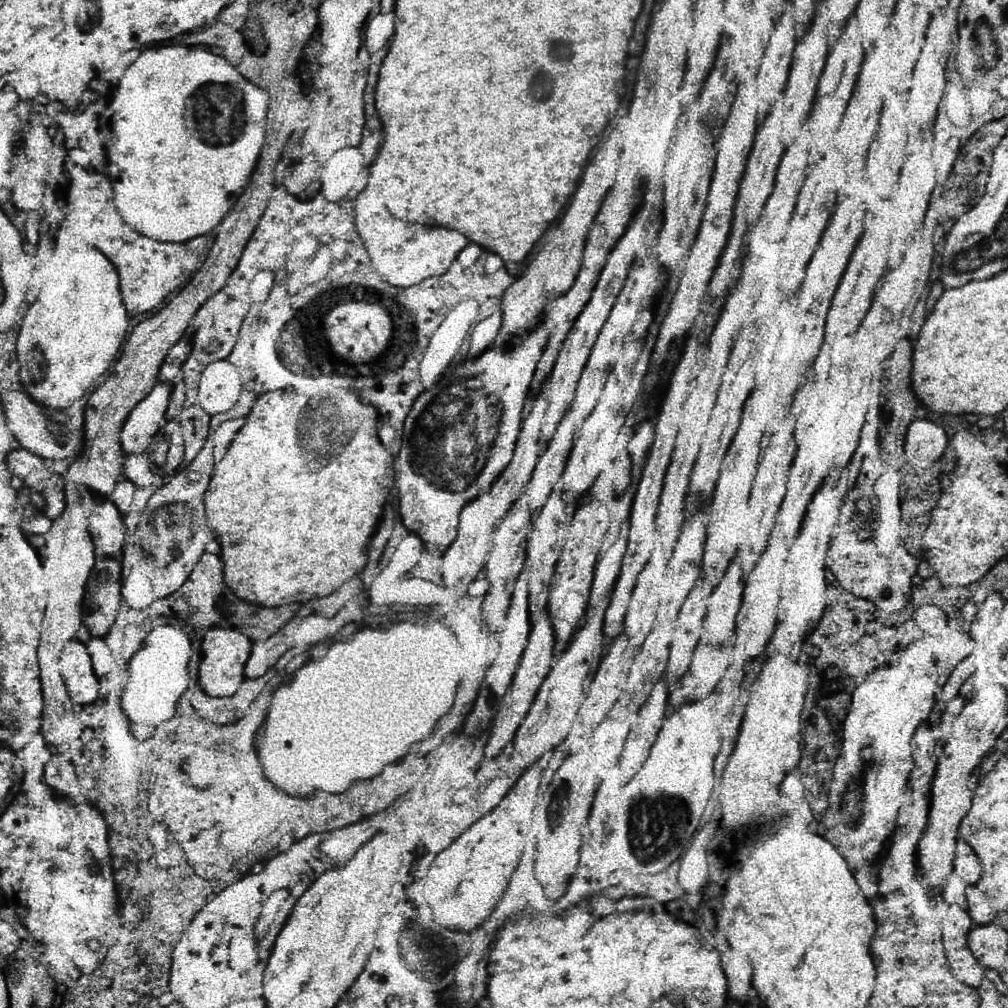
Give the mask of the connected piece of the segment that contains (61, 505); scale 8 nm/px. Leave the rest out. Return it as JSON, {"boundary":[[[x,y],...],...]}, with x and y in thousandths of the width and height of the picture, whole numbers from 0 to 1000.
{"boundary":[[[52,470],[50,478],[50,484],[46,484],[43,491],[47,493],[47,511],[51,515],[57,515],[64,505],[64,487],[61,487],[61,483],[59,483],[59,481],[63,481],[63,485],[64,485],[64,477],[62,472]]]}

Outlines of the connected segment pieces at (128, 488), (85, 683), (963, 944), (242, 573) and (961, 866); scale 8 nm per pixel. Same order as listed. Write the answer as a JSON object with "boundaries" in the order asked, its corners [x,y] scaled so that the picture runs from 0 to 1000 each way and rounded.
{"boundaries":[[[[118,477],[114,487],[110,489],[110,497],[118,503],[118,507],[124,511],[128,505],[130,505],[130,499],[132,499],[132,489],[134,489],[134,481],[130,477]]],[[[68,636],[59,654],[68,691],[74,699],[92,699],[98,689],[98,676],[90,664],[90,652],[82,638]]],[[[945,898],[939,912],[936,914],[936,936],[945,967],[953,975],[971,981],[971,977],[977,973],[979,963],[967,953],[963,941],[959,939],[959,930],[965,922],[967,916],[963,914],[963,908],[951,898]]],[[[348,382],[328,384],[328,388],[316,390],[313,394],[305,394],[295,388],[283,388],[283,386],[259,390],[253,396],[247,414],[243,416],[243,422],[233,432],[225,453],[219,459],[215,459],[213,471],[209,473],[209,481],[203,491],[203,507],[205,507],[207,519],[215,527],[217,537],[221,541],[219,555],[223,561],[225,578],[235,586],[239,594],[245,594],[249,598],[269,600],[269,602],[275,602],[287,596],[305,596],[309,592],[326,590],[328,586],[338,582],[348,570],[360,564],[366,553],[366,537],[368,537],[372,519],[378,511],[378,505],[382,501],[382,495],[390,477],[392,477],[390,451],[386,443],[378,439],[376,436],[376,408],[368,400],[364,400],[352,384]]],[[[959,836],[949,838],[949,852],[947,852],[947,866],[955,872],[957,878],[969,878],[973,872],[973,858],[971,850]]]]}

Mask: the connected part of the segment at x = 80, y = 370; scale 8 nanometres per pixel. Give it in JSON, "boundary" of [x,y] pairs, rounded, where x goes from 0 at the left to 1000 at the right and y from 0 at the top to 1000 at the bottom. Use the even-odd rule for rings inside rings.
{"boundary":[[[55,245],[55,255],[59,255],[61,269],[55,269],[43,289],[41,295],[29,305],[23,324],[17,336],[17,352],[19,352],[19,376],[25,380],[27,392],[43,404],[51,406],[66,406],[70,400],[82,396],[86,386],[102,374],[106,364],[112,360],[118,344],[126,334],[126,309],[118,291],[118,273],[110,259],[102,255],[102,251],[94,247],[78,247],[78,249],[61,249]]]}

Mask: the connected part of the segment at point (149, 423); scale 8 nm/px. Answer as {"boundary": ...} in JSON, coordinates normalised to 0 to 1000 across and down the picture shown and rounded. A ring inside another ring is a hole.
{"boundary":[[[158,380],[128,412],[120,438],[126,449],[142,449],[150,439],[150,434],[160,426],[170,394],[170,382]]]}

